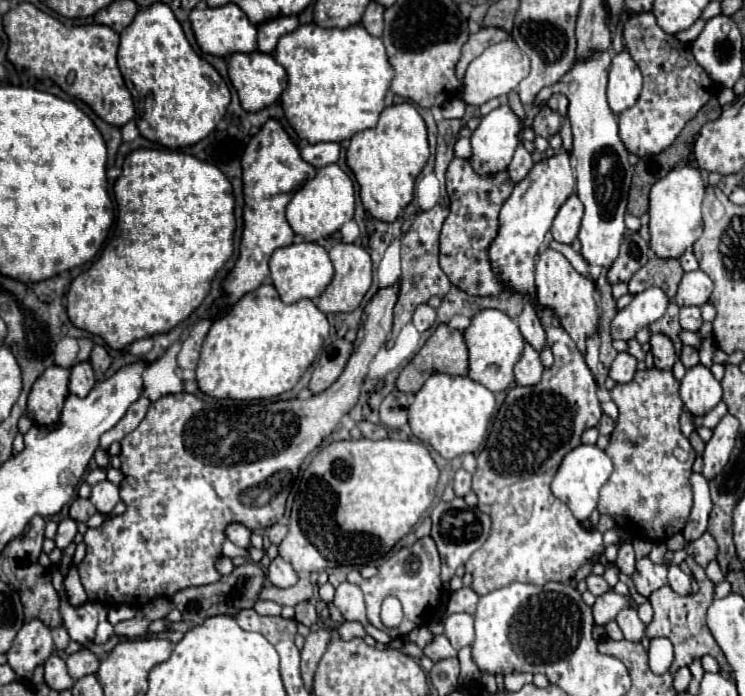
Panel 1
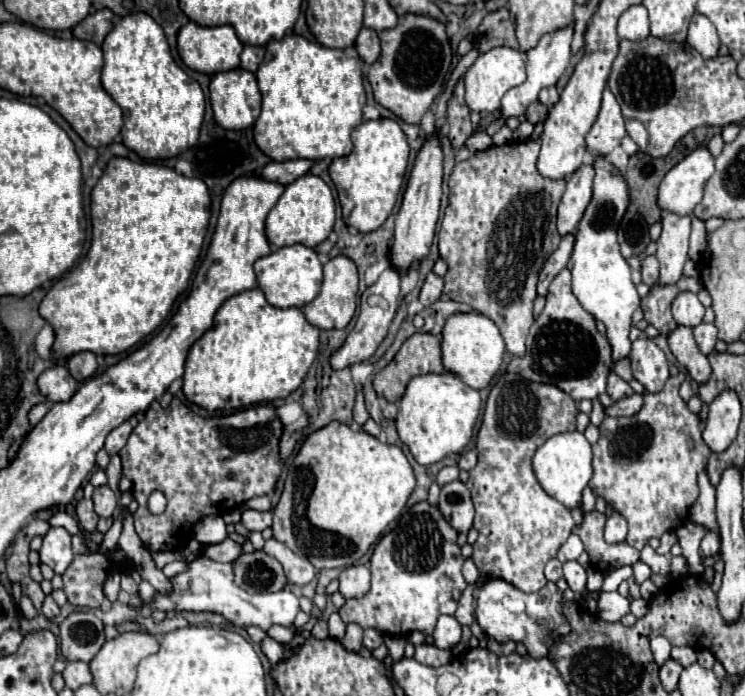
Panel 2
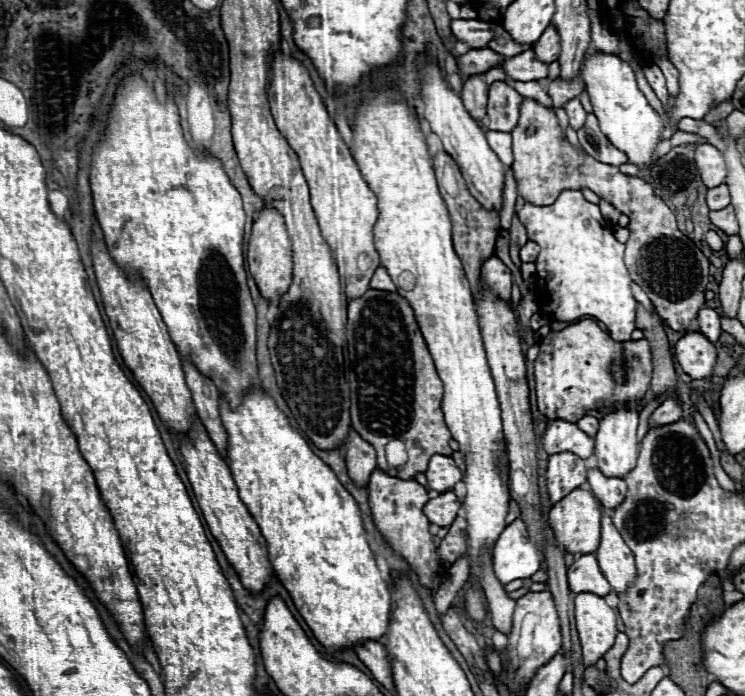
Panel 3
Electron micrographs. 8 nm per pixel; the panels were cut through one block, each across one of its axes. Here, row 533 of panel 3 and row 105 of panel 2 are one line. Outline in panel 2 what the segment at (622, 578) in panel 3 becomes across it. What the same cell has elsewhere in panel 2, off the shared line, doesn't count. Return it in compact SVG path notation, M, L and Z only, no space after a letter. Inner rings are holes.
M606 88L600 114L598 114L592 130L586 134L586 150L592 156L594 154L608 156L620 144L620 140L624 136L626 136L626 130L624 130L624 118L620 114L620 106L618 106L614 94Z

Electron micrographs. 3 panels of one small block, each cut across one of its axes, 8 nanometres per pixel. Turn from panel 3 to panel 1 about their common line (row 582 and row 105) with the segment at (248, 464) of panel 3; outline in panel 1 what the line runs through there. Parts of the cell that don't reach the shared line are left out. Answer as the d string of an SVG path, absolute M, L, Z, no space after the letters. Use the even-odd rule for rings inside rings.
M318 24L298 26L294 32L284 34L278 40L274 50L274 58L288 72L288 88L282 92L282 108L302 140L314 142L342 142L352 138L356 132L374 128L380 112L386 108L384 98L390 88L390 80L394 78L394 68L388 62L384 42L368 34L362 24L354 24L348 28L322 28Z

